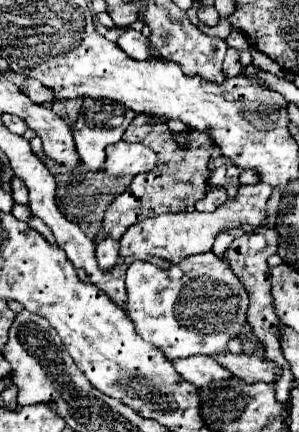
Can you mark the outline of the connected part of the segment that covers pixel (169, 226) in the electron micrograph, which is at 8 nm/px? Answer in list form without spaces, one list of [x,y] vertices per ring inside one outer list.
[[[262,183],[240,185],[234,201],[226,201],[222,207],[218,207],[212,213],[178,211],[178,213],[166,213],[166,215],[158,215],[154,219],[136,223],[120,239],[120,257],[134,257],[134,259],[142,259],[142,261],[146,261],[150,257],[160,257],[160,259],[166,259],[172,265],[176,265],[190,255],[206,253],[212,249],[216,235],[220,235],[228,229],[234,229],[234,227],[242,227],[242,225],[258,227],[266,218],[270,193],[272,193],[270,185],[262,185]]]

